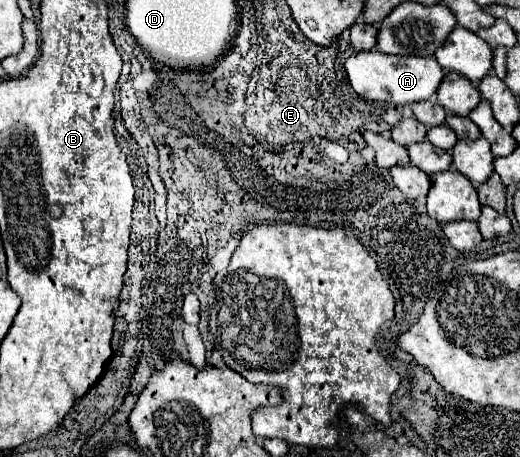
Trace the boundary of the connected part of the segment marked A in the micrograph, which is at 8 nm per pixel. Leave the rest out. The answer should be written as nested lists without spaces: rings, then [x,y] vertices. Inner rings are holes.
[[[378,50],[370,52],[358,52],[350,56],[344,62],[348,80],[354,88],[354,92],[366,100],[382,100],[390,102],[394,106],[404,106],[404,104],[414,104],[414,102],[424,102],[430,100],[442,78],[444,70],[436,62],[436,58],[422,58],[422,56],[386,56]]]

